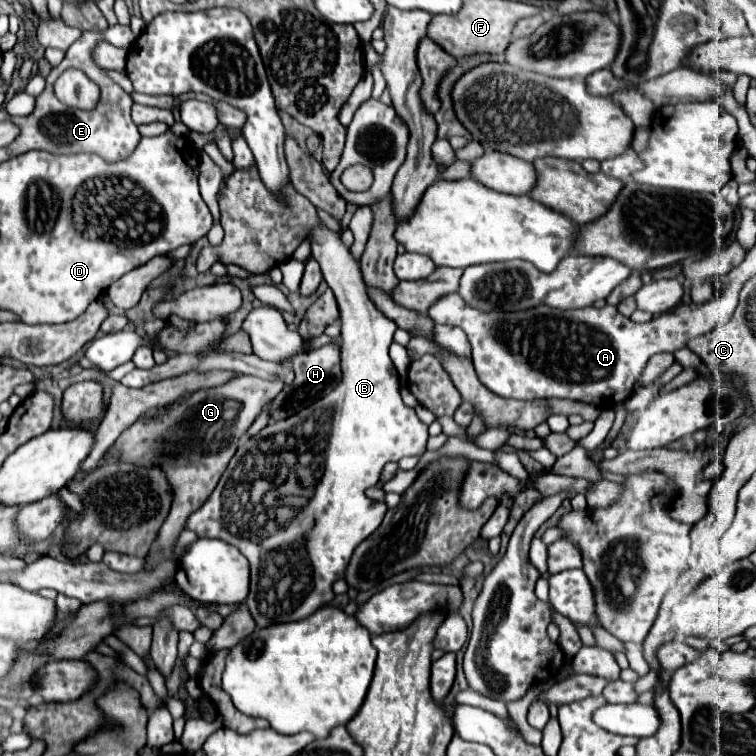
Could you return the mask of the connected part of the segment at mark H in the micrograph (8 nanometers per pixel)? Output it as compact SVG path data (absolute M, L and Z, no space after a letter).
M338 342L316 348L308 354L298 354L292 360L292 370L294 370L294 380L290 384L286 384L282 388L282 392L278 396L274 396L268 404L266 404L266 412L270 414L270 422L278 422L278 420L286 420L292 414L312 406L316 400L320 400L322 396L326 396L328 392L332 392L340 380L340 356L338 356Z

